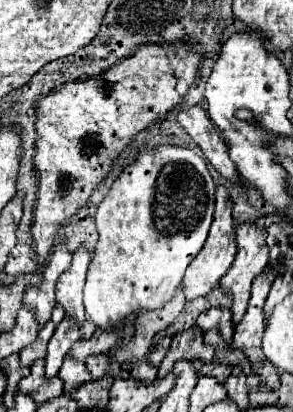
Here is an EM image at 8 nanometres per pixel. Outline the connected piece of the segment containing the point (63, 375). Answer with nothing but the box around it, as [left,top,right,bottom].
[58,355,92,393]

